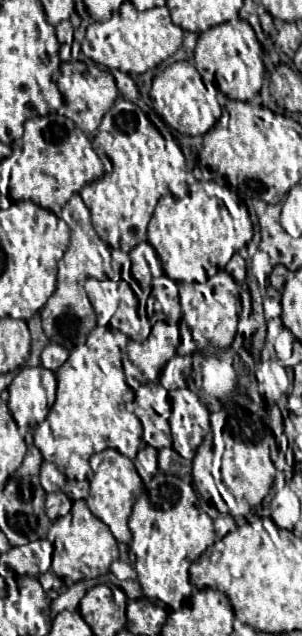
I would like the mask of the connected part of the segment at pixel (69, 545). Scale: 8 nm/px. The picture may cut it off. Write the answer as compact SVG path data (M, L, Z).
M86 499L73 502L71 514L73 514L73 524L71 524L71 534L63 540L63 552L53 556L53 566L51 570L63 578L63 580L71 580L71 582L79 582L79 580L87 580L87 578L97 578L101 574L109 572L111 562L115 562L119 558L119 550L117 550L117 540L113 538L111 530L91 514L89 506L85 504Z

